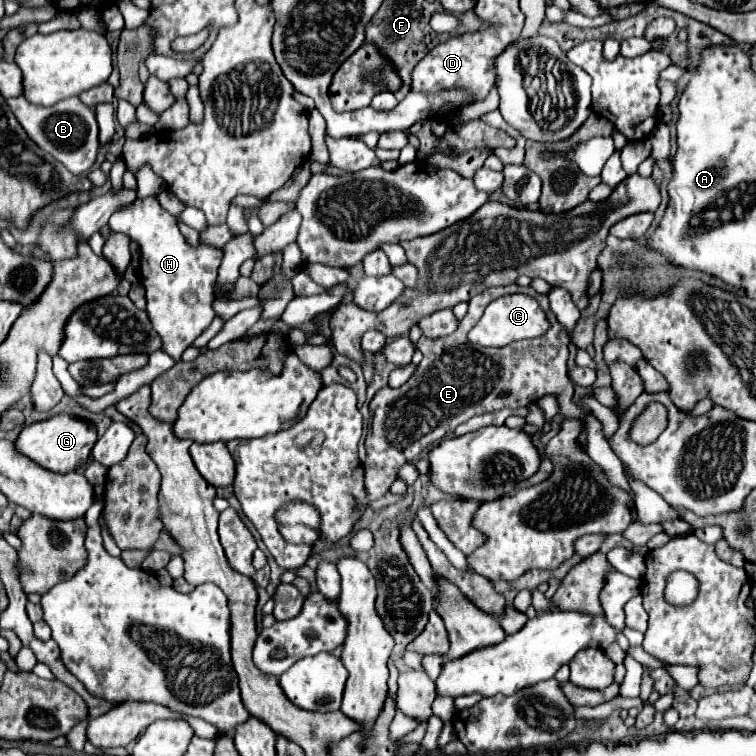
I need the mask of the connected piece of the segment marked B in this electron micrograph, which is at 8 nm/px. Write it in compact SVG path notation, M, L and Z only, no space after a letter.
M15 97L7 101L15 117L19 119L21 127L27 131L29 139L35 141L43 151L47 151L51 157L61 161L73 175L83 175L91 171L97 151L99 151L99 127L95 119L95 111L81 103L79 97L71 97L65 101L59 101L51 107L41 107L35 103L29 103L25 97Z

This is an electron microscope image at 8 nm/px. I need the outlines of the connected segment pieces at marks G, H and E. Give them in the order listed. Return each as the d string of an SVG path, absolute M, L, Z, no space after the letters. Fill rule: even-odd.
M59 413L45 421L27 425L21 431L15 445L17 445L19 453L27 455L41 467L47 467L49 471L55 471L55 473L69 473L87 463L95 441L97 441L97 429L89 421L67 415L67 413Z
M157 197L135 199L129 207L117 211L109 219L109 227L117 233L129 235L139 243L139 277L145 287L149 319L163 339L163 351L169 353L175 361L181 361L181 353L211 325L215 317L211 301L223 249L207 243L199 243L197 247L189 245L183 239L175 217L159 205Z
M507 285L507 287L493 287L487 289L475 297L469 299L469 313L461 319L459 327L445 337L421 337L417 341L417 349L423 353L423 361L419 363L415 375L399 389L393 387L385 387L381 389L369 409L371 409L371 431L365 439L365 449L367 449L367 461L365 461L365 483L367 483L367 491L369 491L369 501L375 501L379 497L383 497L391 483L397 479L397 471L409 463L415 461L427 447L439 443L441 439L445 439L447 435L451 435L455 431L457 425L469 421L475 415L481 413L489 413L489 411L497 411L503 407L509 409L519 409L525 407L529 403L535 403L537 399L545 397L545 395L557 395L559 397L559 405L561 405L561 413L571 417L571 419L579 419L583 421L583 417L589 411L579 409L573 403L573 383L569 381L567 375L567 359L569 359L569 343L567 339L563 339L563 331L559 331L559 323L555 323L553 317L549 319L549 339L547 341L515 341L511 345L505 345L501 349L483 349L483 347L475 347L473 343L467 343L467 333L469 329L479 321L479 317L483 315L485 307L507 293L535 293L531 287L519 287L519 285ZM507 391L509 397L507 399L499 399L499 393Z

